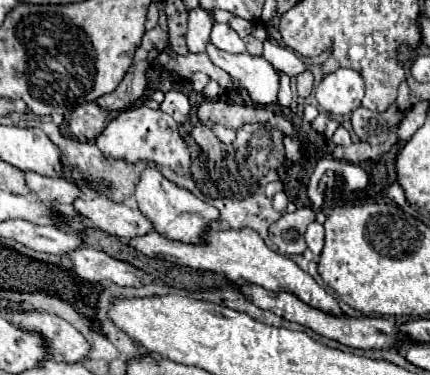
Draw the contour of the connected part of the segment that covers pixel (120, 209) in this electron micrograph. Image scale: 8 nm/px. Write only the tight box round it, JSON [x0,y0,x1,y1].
[73,195,153,239]

